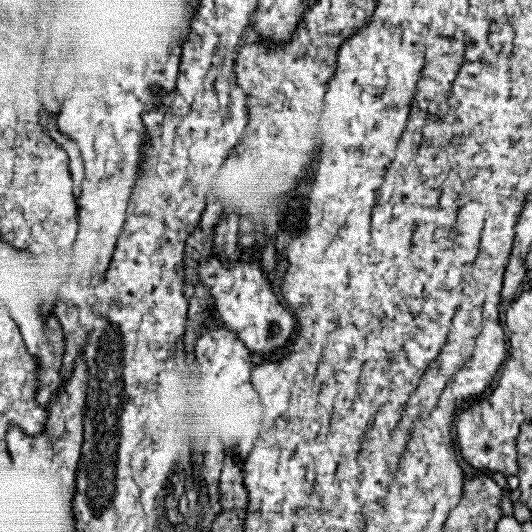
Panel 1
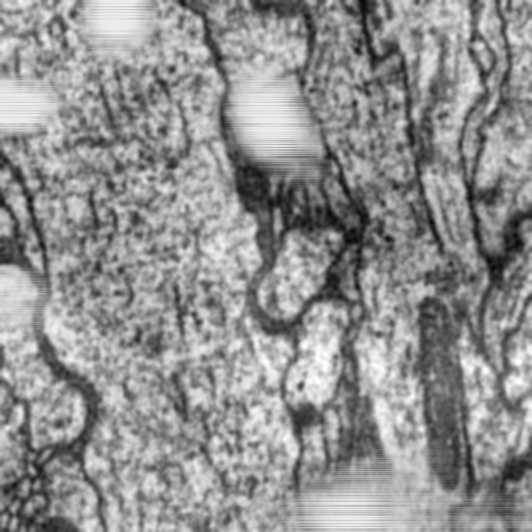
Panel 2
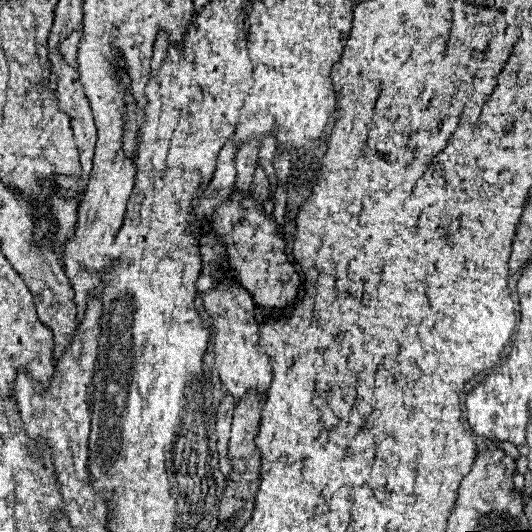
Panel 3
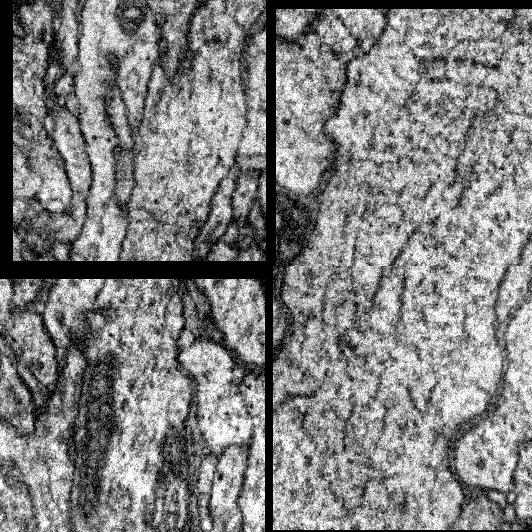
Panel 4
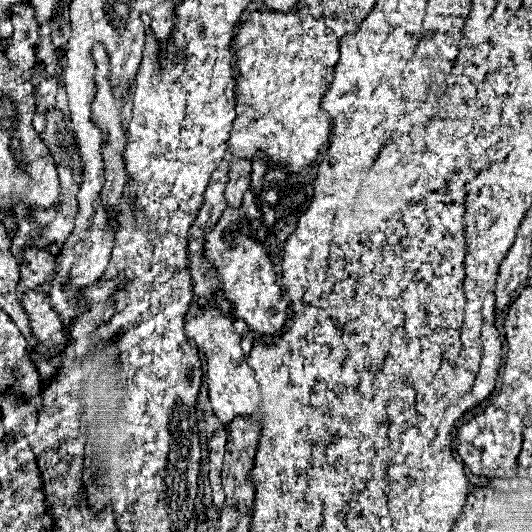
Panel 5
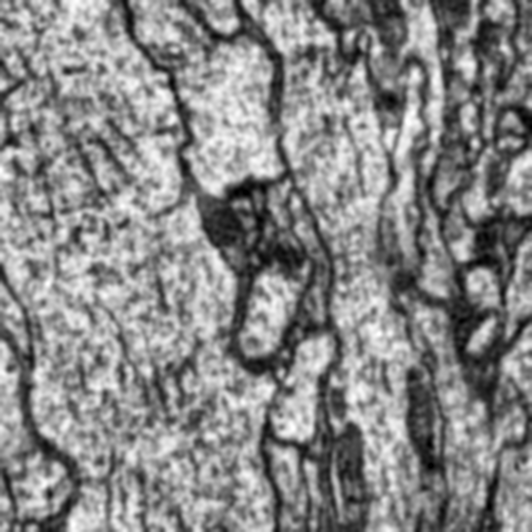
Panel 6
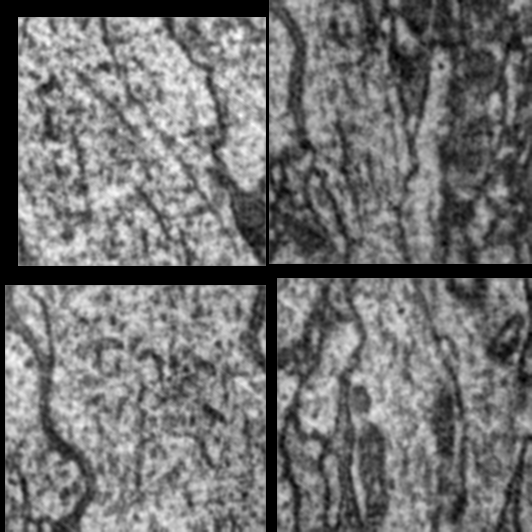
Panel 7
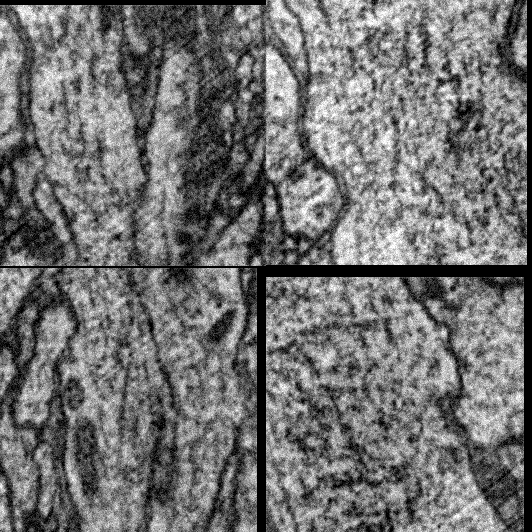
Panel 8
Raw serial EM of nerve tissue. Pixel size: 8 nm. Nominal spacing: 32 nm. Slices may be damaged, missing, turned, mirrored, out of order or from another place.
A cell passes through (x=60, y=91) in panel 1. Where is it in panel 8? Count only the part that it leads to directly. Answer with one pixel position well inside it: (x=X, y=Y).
(x=226, y=117)

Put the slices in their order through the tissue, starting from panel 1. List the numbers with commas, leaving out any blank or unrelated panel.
1, 2, 3, 4, 5, 6, 7, 8

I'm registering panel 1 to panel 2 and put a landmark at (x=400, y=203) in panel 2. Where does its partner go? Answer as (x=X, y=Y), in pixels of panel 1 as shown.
(x=146, y=230)

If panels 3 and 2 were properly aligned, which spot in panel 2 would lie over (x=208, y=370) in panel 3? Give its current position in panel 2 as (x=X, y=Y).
(x=347, y=380)

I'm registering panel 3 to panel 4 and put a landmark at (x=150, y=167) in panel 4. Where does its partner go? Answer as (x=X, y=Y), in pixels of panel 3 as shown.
(x=154, y=127)

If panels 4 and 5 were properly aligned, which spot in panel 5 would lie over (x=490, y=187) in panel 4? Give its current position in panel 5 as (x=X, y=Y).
(x=484, y=160)

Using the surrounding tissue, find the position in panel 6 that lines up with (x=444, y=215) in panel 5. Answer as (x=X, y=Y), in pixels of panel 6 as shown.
(x=76, y=253)

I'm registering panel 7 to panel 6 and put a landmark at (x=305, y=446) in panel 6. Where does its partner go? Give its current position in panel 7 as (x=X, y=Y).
(x=326, y=443)

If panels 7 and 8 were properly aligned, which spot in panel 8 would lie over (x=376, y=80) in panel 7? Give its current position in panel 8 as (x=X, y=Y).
(x=107, y=88)

